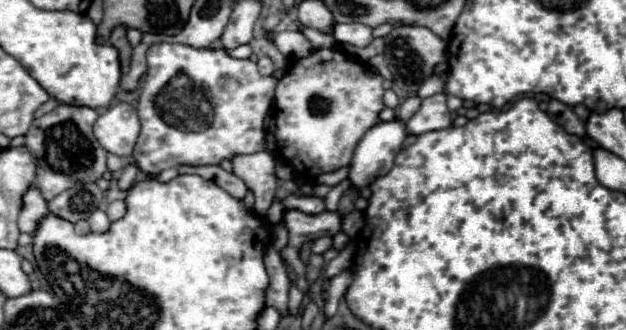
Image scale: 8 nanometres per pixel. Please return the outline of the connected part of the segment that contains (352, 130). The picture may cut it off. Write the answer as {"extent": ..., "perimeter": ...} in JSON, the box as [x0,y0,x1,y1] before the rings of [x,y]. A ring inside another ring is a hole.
{"extent":[275,49,383,179],"perimeter":[[[317,49],[311,51],[307,57],[295,59],[291,67],[283,73],[275,89],[275,121],[277,121],[277,147],[285,161],[301,175],[309,173],[309,179],[315,179],[321,173],[335,171],[351,161],[351,153],[355,145],[365,135],[367,129],[379,123],[377,115],[383,109],[383,77],[379,73],[371,73],[363,63],[337,49]],[[319,97],[323,109],[315,109],[311,101]]]}

